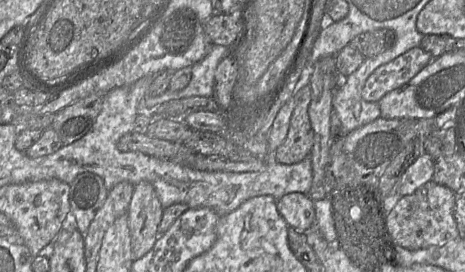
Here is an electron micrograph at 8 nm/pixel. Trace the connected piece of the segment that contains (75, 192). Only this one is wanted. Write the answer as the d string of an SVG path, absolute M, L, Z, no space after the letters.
M90 172L79 174L69 185L70 221L85 235L108 190L103 179Z

